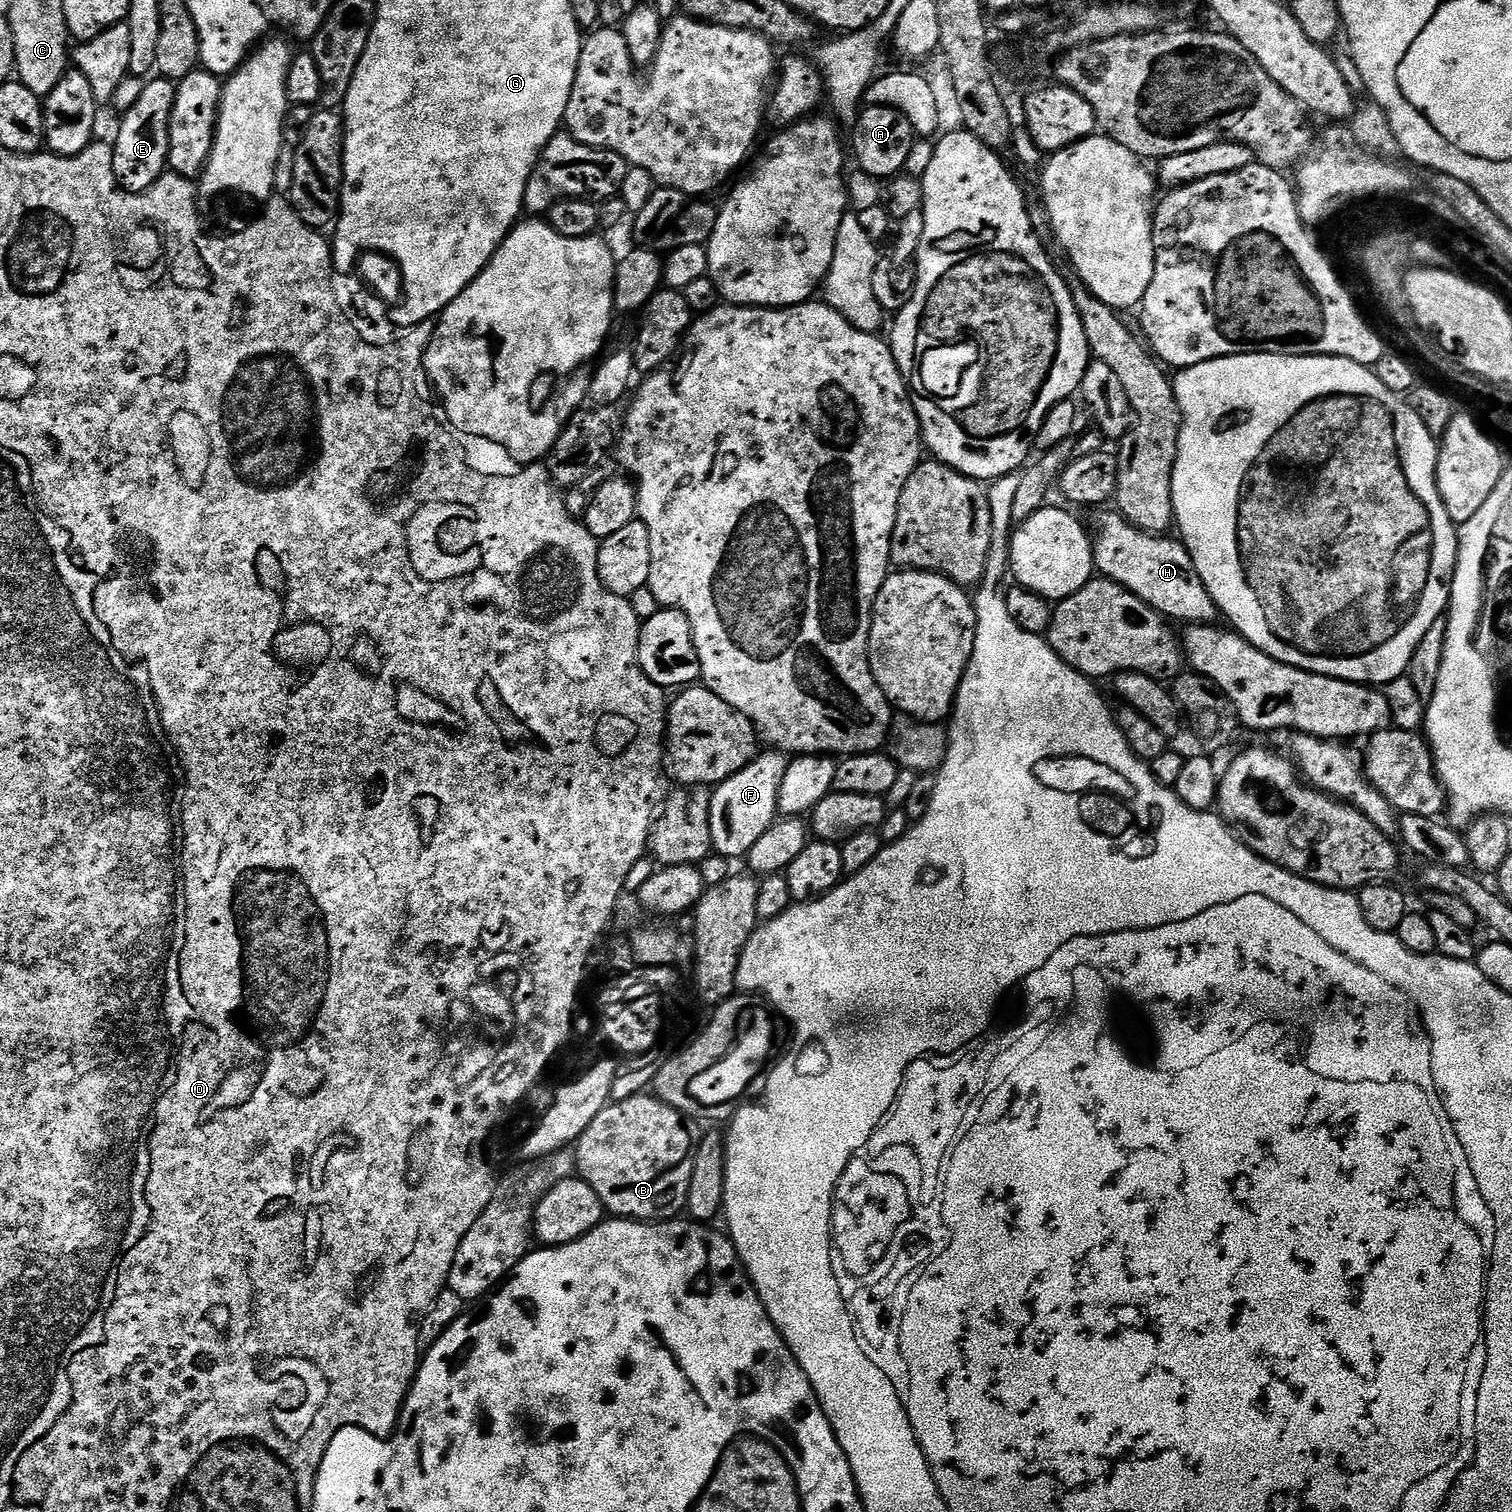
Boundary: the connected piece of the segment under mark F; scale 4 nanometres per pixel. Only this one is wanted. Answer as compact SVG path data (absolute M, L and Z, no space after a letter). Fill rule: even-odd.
M764 750L756 759L747 764L738 774L726 778L722 783L715 785L710 802L710 838L712 839L712 851L717 856L725 856L732 862L736 862L740 856L747 857L748 852L770 830L770 826L778 819L780 807L780 791L782 790L782 778L786 778L786 770L790 763L789 757L779 750Z

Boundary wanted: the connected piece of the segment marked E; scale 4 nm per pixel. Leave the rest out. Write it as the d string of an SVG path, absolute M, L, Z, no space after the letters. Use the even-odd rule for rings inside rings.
M149 79L138 102L120 117L120 129L112 144L114 178L128 192L145 192L154 187L168 168L170 150L170 114L174 110L177 81Z

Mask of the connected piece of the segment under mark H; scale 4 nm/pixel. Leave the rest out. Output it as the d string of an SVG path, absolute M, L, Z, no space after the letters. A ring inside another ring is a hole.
M1119 511L1104 512L1096 520L1096 532L1094 528L1094 539L1092 542L1092 558L1094 568L1097 573L1105 580L1118 582L1126 590L1130 590L1142 602L1146 602L1161 616L1169 621L1185 620L1185 625L1202 624L1211 625L1215 616L1218 616L1218 609L1215 602L1210 598L1194 562L1190 558L1188 549L1184 547L1179 539L1164 540L1163 535L1143 532L1138 530L1133 524L1125 520Z

